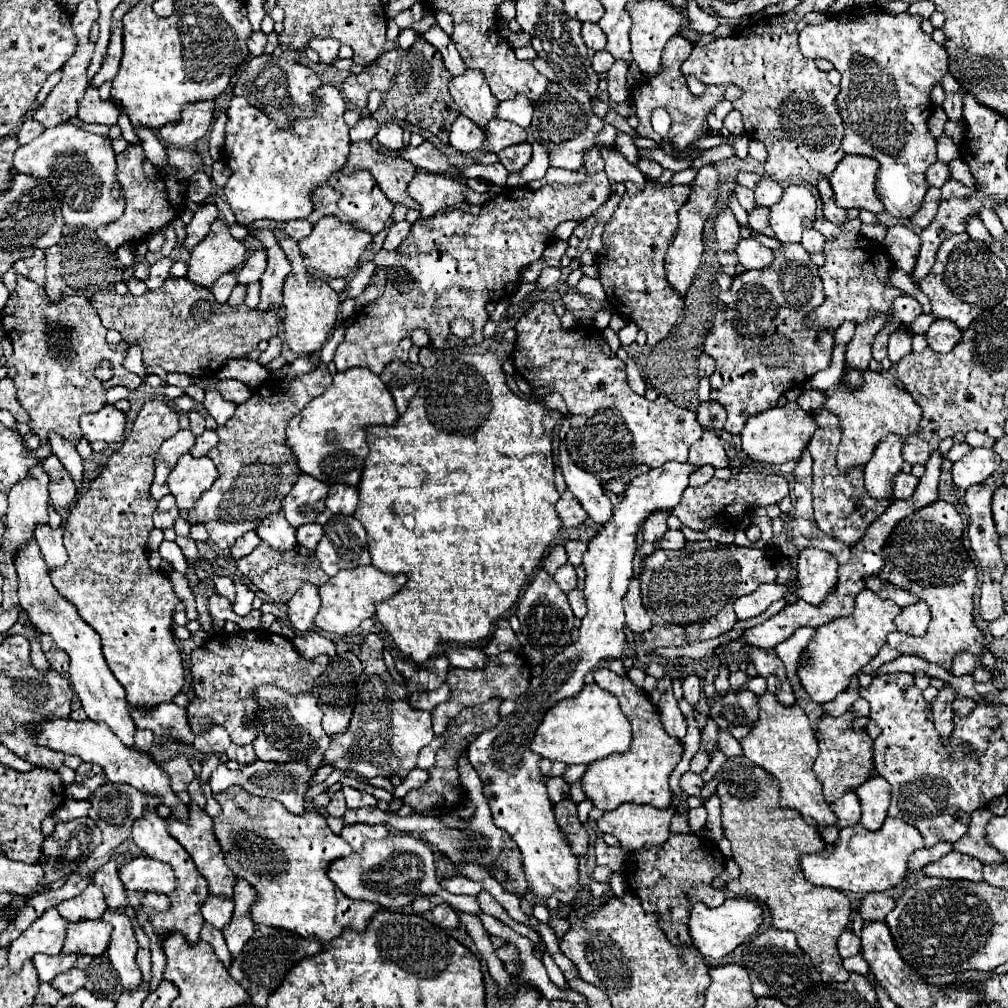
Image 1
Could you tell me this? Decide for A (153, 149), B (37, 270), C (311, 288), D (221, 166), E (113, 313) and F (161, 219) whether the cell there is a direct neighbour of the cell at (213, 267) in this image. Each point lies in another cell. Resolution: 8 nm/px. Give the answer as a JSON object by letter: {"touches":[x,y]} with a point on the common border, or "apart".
{"A":"apart","B":"apart","C":"apart","D":"apart","E":{"touches":[196,284]},"F":"apart"}

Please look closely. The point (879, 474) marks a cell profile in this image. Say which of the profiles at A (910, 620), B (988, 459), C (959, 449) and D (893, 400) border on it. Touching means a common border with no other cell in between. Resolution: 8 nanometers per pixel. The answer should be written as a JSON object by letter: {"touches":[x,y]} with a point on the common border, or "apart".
{"A":"apart","B":"apart","C":"apart","D":{"touches":[879,443]}}

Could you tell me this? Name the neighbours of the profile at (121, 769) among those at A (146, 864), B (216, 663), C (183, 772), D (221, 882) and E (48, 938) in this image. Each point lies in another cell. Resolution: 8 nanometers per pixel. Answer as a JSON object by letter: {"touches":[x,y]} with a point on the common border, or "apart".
{"A":"apart","B":"apart","C":{"touches":[169,779]},"D":{"touches":[180,820]},"E":"apart"}

